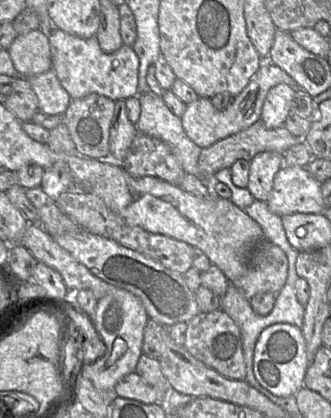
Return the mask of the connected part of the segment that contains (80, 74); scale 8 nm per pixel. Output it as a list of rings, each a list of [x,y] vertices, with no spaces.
[[[54,28],[48,34],[52,70],[72,99],[96,93],[114,101],[138,96],[139,58],[131,46],[123,44],[114,53],[102,51],[95,37],[81,38]]]

